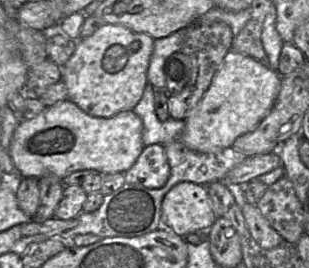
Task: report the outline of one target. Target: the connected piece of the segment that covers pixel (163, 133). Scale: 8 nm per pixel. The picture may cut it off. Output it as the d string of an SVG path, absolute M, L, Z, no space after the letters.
M147 83L142 98L133 109L143 123L142 140L144 146L154 144L165 146L171 142L180 141L185 121L171 117L160 121L154 107L154 90L155 88Z

